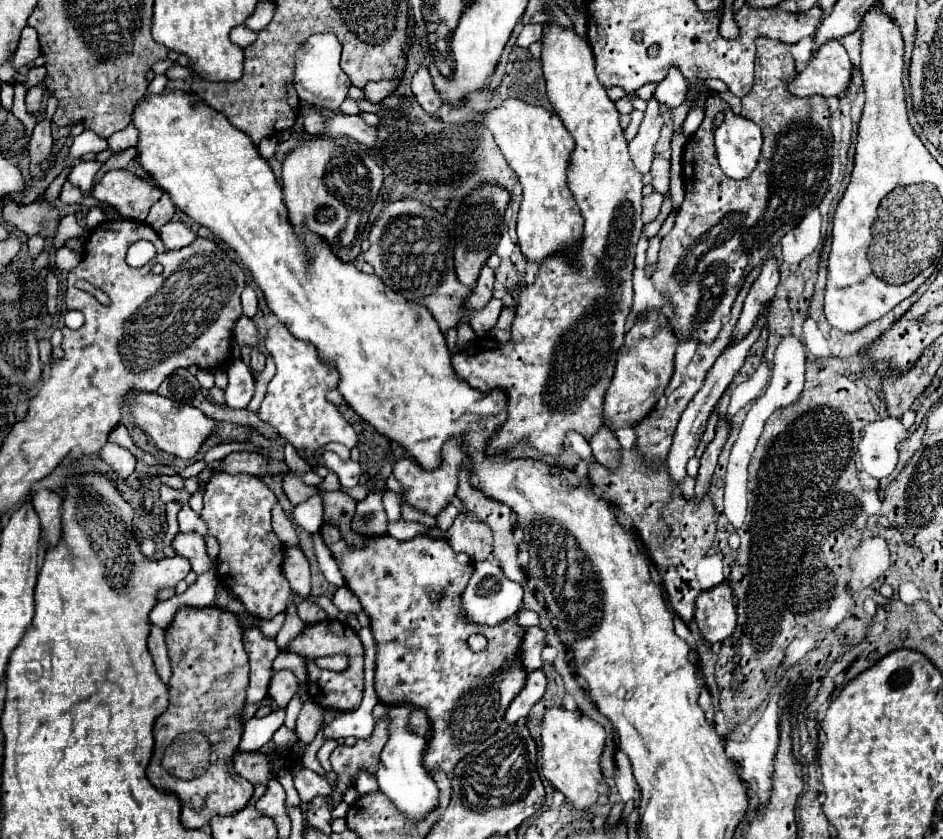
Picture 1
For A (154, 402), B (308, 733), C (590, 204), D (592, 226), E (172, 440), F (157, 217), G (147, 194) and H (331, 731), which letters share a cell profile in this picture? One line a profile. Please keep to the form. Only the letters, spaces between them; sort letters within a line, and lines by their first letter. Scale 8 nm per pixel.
A E
B
C D
F
G
H

